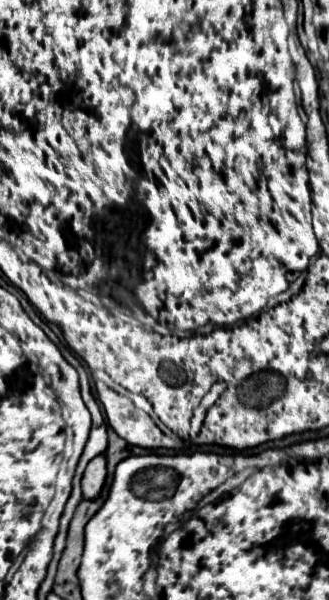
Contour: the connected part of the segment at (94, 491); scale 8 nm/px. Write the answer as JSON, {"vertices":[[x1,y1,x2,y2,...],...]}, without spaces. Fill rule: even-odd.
{"vertices":[[95,457,95,459,87,465,87,471,85,471,83,481,81,481,83,495,85,495,87,499,97,499,97,497,101,495,101,491,103,491,105,479,107,479,105,457]]}

